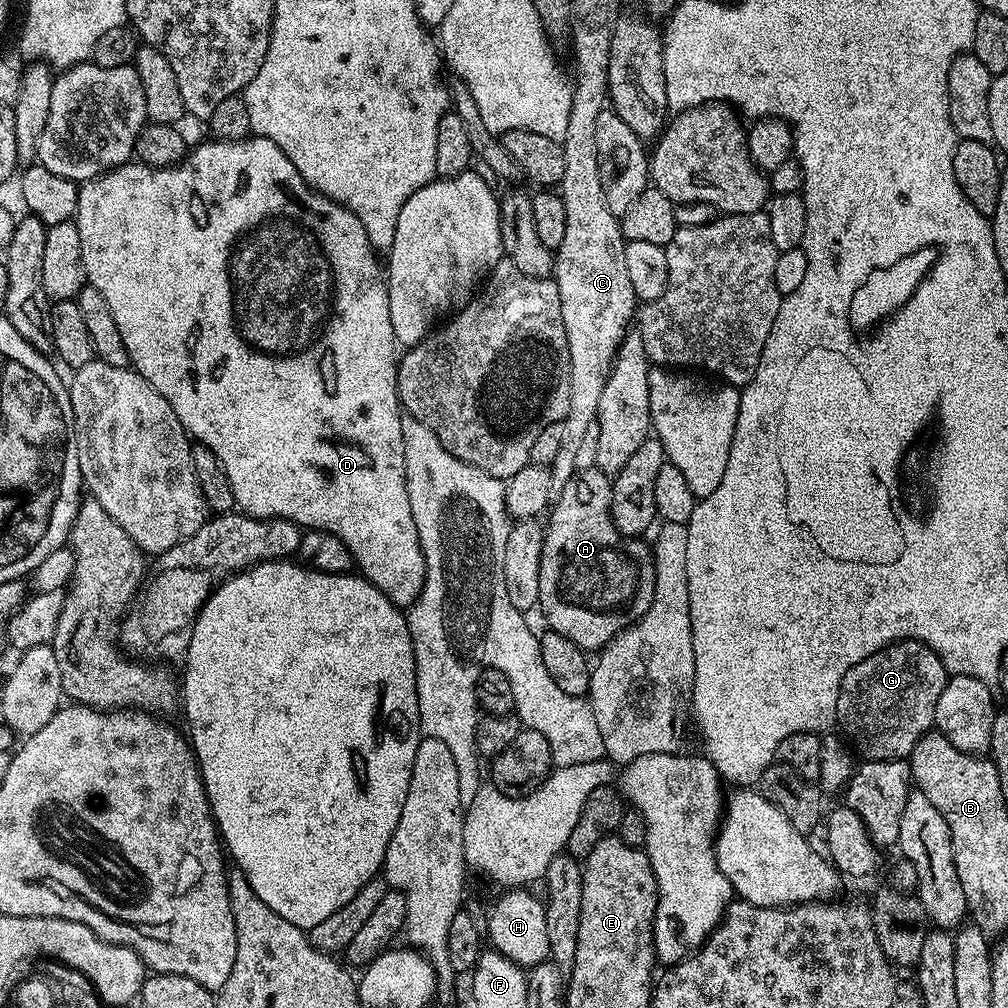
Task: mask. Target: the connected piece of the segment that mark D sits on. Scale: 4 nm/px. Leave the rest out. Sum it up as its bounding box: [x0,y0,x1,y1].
[74,136,426,609]

